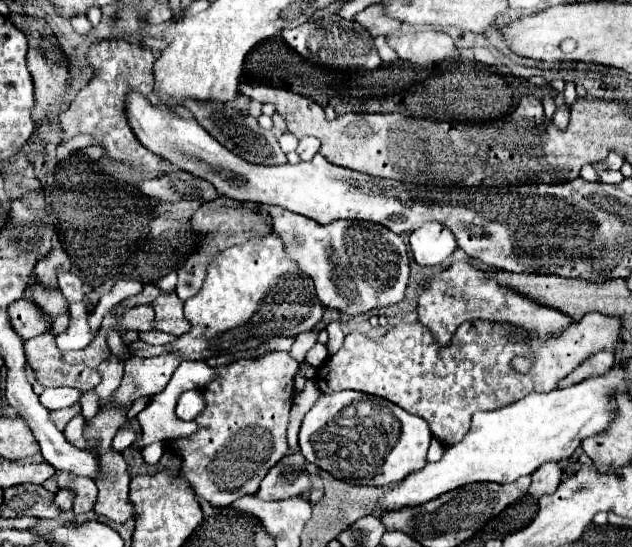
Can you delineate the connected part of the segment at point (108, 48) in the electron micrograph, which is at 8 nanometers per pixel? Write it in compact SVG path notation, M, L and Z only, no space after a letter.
M101 41L89 49L87 61L95 69L95 75L89 85L81 89L69 105L63 107L63 113L59 115L61 127L65 131L63 139L71 139L77 133L89 133L99 141L101 147L105 147L107 157L113 157L127 165L135 165L143 171L165 171L165 161L137 141L123 113L125 95L129 89L135 89L145 97L149 97L153 89L155 55L151 53L151 49L131 45L127 41Z

